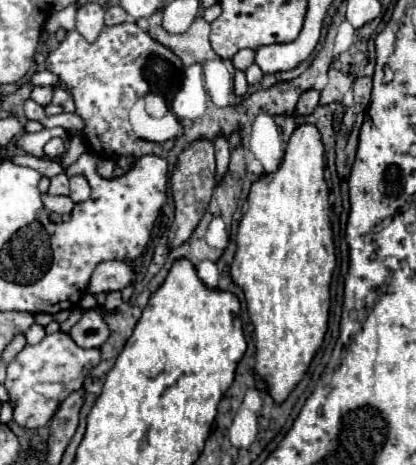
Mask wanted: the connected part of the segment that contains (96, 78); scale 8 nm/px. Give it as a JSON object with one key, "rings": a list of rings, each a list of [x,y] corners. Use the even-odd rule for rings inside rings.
{"rings":[[[136,23],[104,27],[94,43],[86,43],[78,31],[68,31],[60,47],[48,55],[46,69],[58,75],[58,87],[72,95],[76,115],[84,121],[84,143],[88,151],[100,157],[132,155],[134,159],[140,159],[142,155],[168,153],[170,145],[146,143],[134,135],[132,127],[128,125],[128,111],[148,91],[158,89],[158,85],[166,95],[172,95],[180,85],[184,65],[168,47],[154,41]]]}

